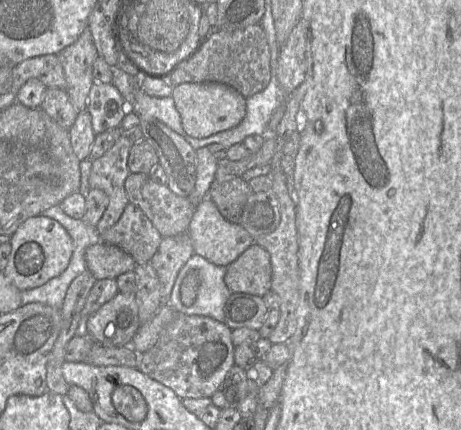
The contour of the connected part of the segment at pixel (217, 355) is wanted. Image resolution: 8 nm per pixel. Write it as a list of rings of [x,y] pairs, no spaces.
[[[178,313],[161,331],[155,345],[143,354],[139,354],[137,367],[142,373],[172,389],[180,399],[200,399],[211,397],[235,365],[234,348],[231,339],[232,330],[223,322],[200,315]]]

